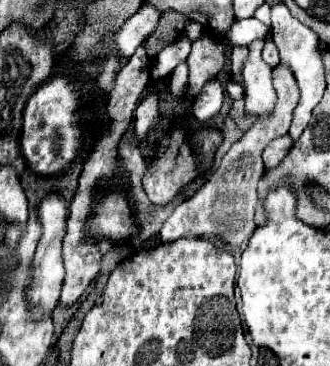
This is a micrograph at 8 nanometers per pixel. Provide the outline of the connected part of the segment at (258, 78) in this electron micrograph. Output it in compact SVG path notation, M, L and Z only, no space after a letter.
M255 40L249 44L249 54L241 68L245 86L245 110L253 116L265 114L275 104L273 70L261 58L263 44L265 40Z

